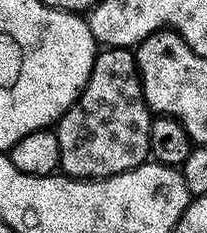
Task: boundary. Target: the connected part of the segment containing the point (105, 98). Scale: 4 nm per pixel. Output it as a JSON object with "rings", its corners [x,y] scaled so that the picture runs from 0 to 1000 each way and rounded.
{"rings":[[[502,202],[464,236],[401,395],[261,554],[295,627],[300,751],[362,773],[483,773],[715,700],[734,511],[739,485],[681,386],[647,219]]]}

